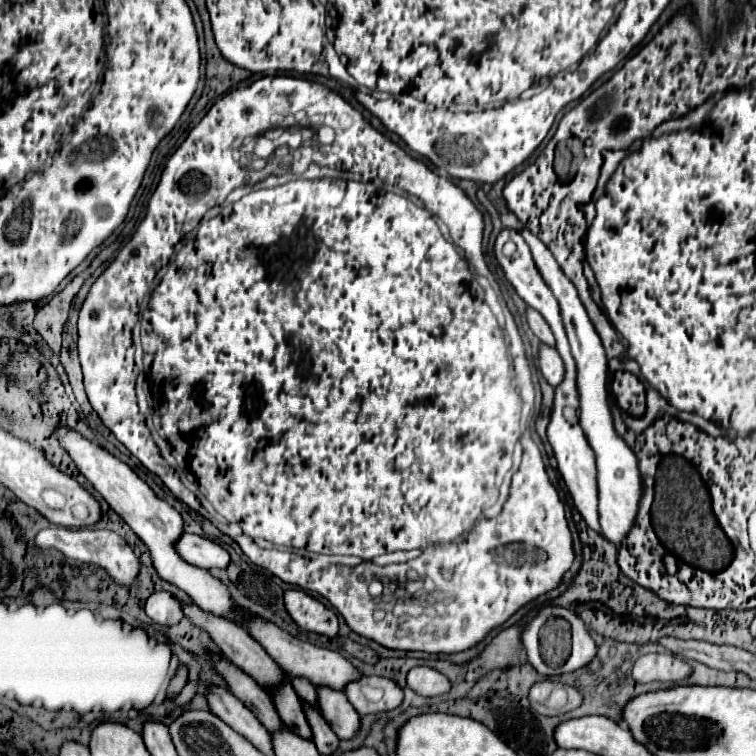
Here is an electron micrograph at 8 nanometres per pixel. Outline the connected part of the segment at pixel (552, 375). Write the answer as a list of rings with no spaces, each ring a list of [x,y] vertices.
[[[548,345],[540,347],[540,371],[552,387],[560,385],[560,381],[564,379],[564,363],[556,349],[552,349]]]

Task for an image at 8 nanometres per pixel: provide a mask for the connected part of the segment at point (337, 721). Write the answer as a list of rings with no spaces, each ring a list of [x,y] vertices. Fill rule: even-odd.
[[[320,687],[318,695],[320,695],[322,717],[328,721],[332,731],[340,739],[354,739],[360,731],[362,721],[360,721],[360,715],[356,713],[356,709],[352,707],[352,703],[348,701],[348,697],[344,697],[344,693],[328,689],[328,687]]]

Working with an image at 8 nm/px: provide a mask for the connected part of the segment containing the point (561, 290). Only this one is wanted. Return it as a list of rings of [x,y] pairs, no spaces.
[[[522,229],[520,233],[532,251],[532,257],[536,261],[540,275],[544,277],[546,285],[552,289],[552,293],[558,299],[558,305],[562,309],[566,335],[568,335],[568,341],[572,347],[572,355],[576,357],[576,367],[578,367],[580,425],[588,437],[592,451],[596,453],[596,463],[598,463],[600,525],[602,525],[602,531],[608,537],[608,541],[612,541],[616,547],[620,547],[624,537],[630,533],[630,529],[636,523],[636,513],[638,513],[638,505],[642,499],[642,477],[640,477],[636,455],[632,453],[632,449],[624,443],[624,439],[614,429],[610,403],[608,403],[608,359],[606,359],[602,341],[600,341],[600,337],[580,301],[578,291],[572,285],[572,281],[562,273],[556,259],[552,257],[552,253],[546,249],[546,245],[538,237],[534,237],[528,229]]]

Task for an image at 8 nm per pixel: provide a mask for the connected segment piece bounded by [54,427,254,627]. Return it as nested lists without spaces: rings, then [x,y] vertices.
[[[58,427],[54,433],[58,435],[60,445],[74,459],[80,473],[94,485],[94,489],[108,501],[108,505],[130,525],[130,529],[138,535],[138,539],[146,543],[150,557],[152,557],[152,565],[160,579],[174,583],[176,587],[186,591],[192,597],[194,605],[198,605],[200,609],[216,617],[224,617],[240,627],[244,627],[254,617],[254,615],[246,615],[246,611],[232,599],[228,587],[220,579],[212,577],[210,571],[206,569],[190,565],[176,553],[176,541],[182,537],[184,529],[182,529],[182,515],[172,505],[158,499],[154,491],[126,463],[112,457],[108,451],[96,447],[94,443],[86,441],[80,433],[68,427]]]

